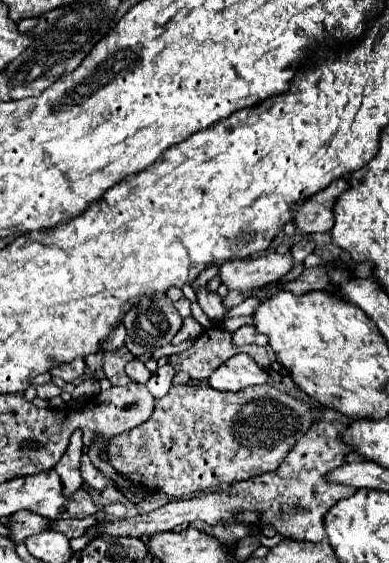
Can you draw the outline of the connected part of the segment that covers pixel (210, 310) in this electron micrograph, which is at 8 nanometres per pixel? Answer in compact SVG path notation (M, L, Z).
M200 287L200 289L196 289L196 297L198 297L198 303L200 303L202 311L210 319L220 319L220 317L226 315L222 299L220 299L220 295L216 291L210 291L208 287Z

